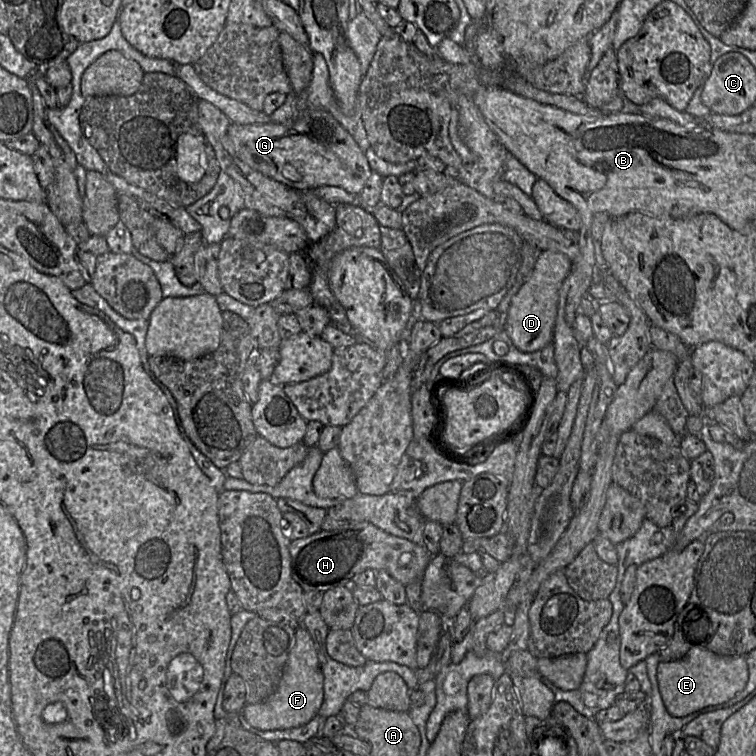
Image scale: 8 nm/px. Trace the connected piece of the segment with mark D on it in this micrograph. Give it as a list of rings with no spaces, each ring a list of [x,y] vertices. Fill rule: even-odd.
[[[542,251],[531,275],[511,299],[504,331],[512,344],[521,352],[536,352],[552,343],[558,315],[560,289],[571,269],[572,262],[565,254]]]

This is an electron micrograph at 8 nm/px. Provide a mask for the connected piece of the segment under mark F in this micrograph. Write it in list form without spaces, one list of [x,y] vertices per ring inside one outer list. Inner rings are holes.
[[[303,627],[295,629],[295,645],[284,666],[275,692],[264,702],[246,704],[240,715],[261,731],[286,730],[303,726],[317,716],[324,698],[324,677],[318,651],[310,633]]]

